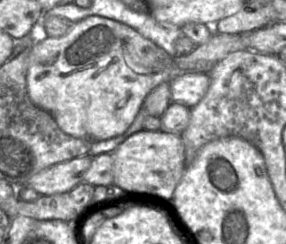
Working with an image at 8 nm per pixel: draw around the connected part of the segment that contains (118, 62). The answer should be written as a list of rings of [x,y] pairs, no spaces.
[[[90,16],[76,23],[72,23],[68,32],[61,37],[53,38],[42,35],[37,37],[36,41],[30,48],[29,65],[27,70],[27,91],[31,101],[39,108],[50,113],[63,132],[73,137],[91,142],[98,142],[122,135],[135,120],[146,96],[159,84],[163,82],[170,83],[175,78],[184,74],[208,74],[212,68],[227,55],[245,49],[246,47],[243,43],[241,34],[215,33],[206,43],[196,46],[190,54],[185,56],[170,56],[164,49],[143,37],[128,25],[101,16]]]

